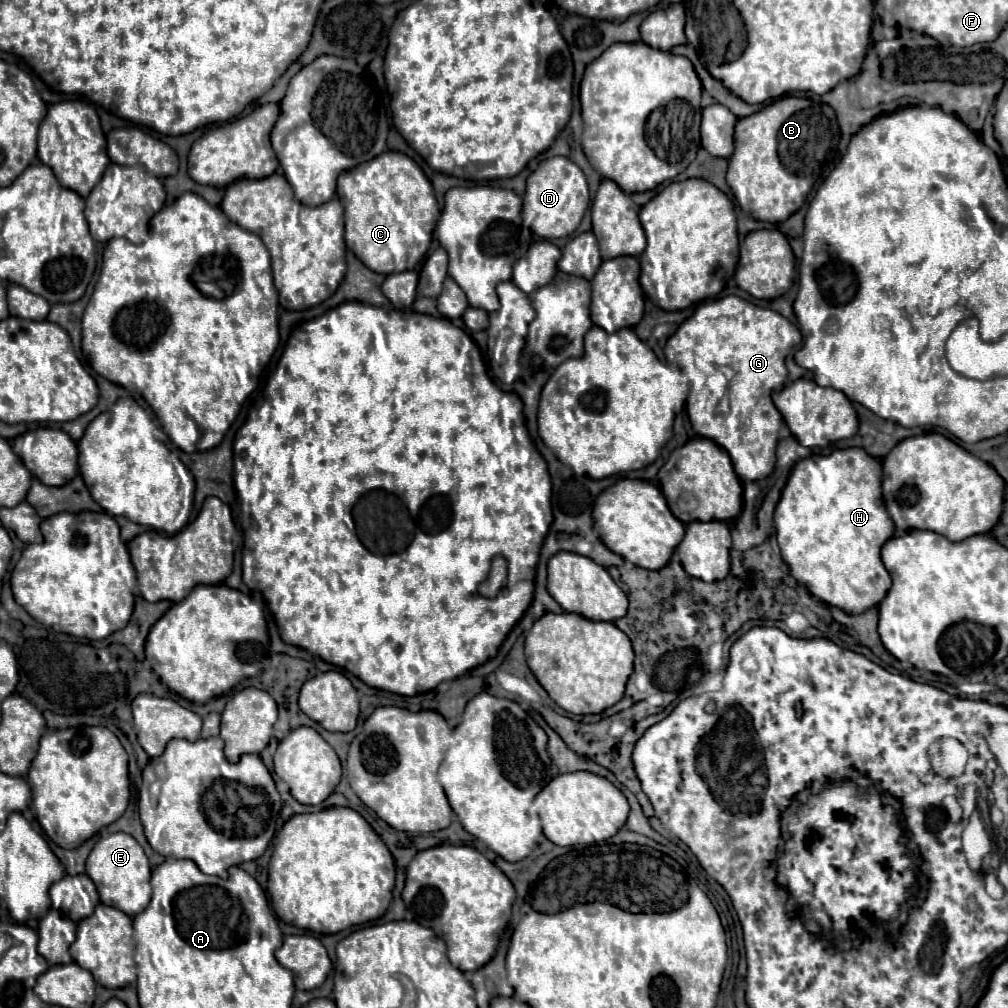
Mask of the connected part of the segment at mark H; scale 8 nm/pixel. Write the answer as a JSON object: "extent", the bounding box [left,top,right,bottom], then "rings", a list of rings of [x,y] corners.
{"extent":[775,448,895,614],"rings":[[[845,448],[827,456],[813,454],[803,458],[795,464],[775,510],[777,542],[791,576],[813,596],[847,614],[861,614],[877,606],[891,588],[891,576],[881,562],[881,546],[893,536],[895,524],[883,504],[881,467],[877,458],[871,458],[861,448]]]}

